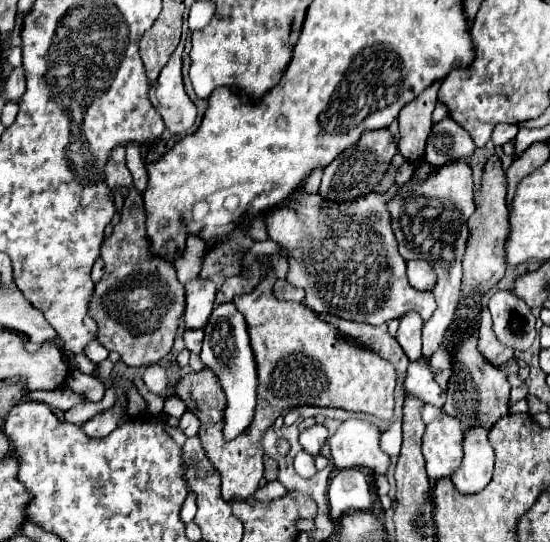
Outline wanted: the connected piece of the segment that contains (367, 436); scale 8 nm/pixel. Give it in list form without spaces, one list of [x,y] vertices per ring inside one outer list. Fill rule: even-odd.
[[[345,420],[329,438],[331,458],[315,456],[315,467],[318,471],[328,465],[337,470],[369,468],[377,474],[385,474],[391,458],[381,450],[379,436],[381,430],[371,422]]]

